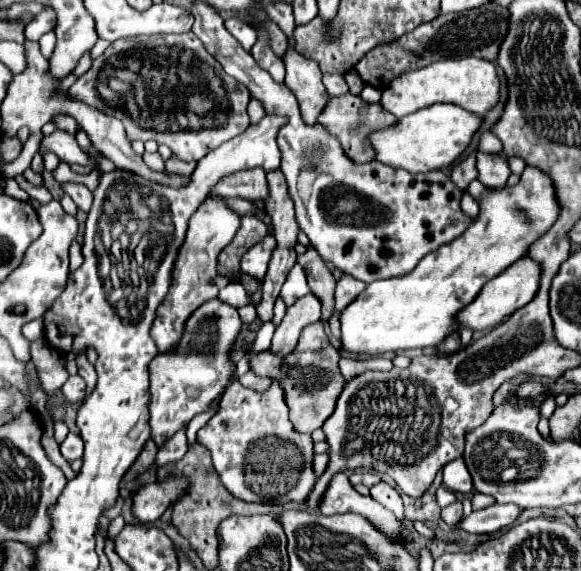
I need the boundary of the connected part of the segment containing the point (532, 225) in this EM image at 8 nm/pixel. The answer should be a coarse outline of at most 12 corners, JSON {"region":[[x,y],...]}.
{"region":[[552,179],[468,193],[480,213],[342,311],[344,351],[438,345],[560,215]]}

